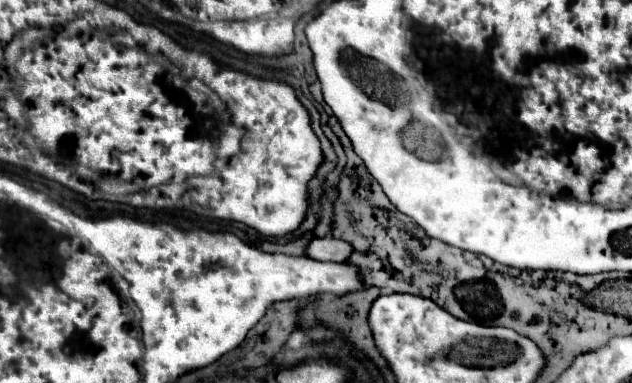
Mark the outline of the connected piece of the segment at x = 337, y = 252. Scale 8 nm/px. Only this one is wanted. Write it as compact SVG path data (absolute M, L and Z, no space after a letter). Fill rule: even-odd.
M314 237L308 247L306 247L306 257L314 259L314 261L332 261L332 263L344 263L348 261L352 253L352 245L348 245L342 239L336 237Z

